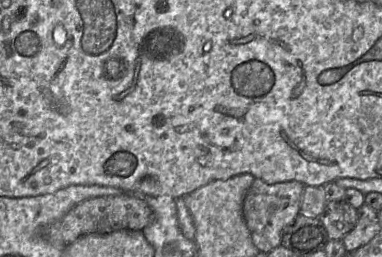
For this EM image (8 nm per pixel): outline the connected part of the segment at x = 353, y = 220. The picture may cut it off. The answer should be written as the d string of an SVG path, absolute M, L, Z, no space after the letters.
M344 201L327 202L326 209L319 218L330 239L343 240L358 222L357 209Z

